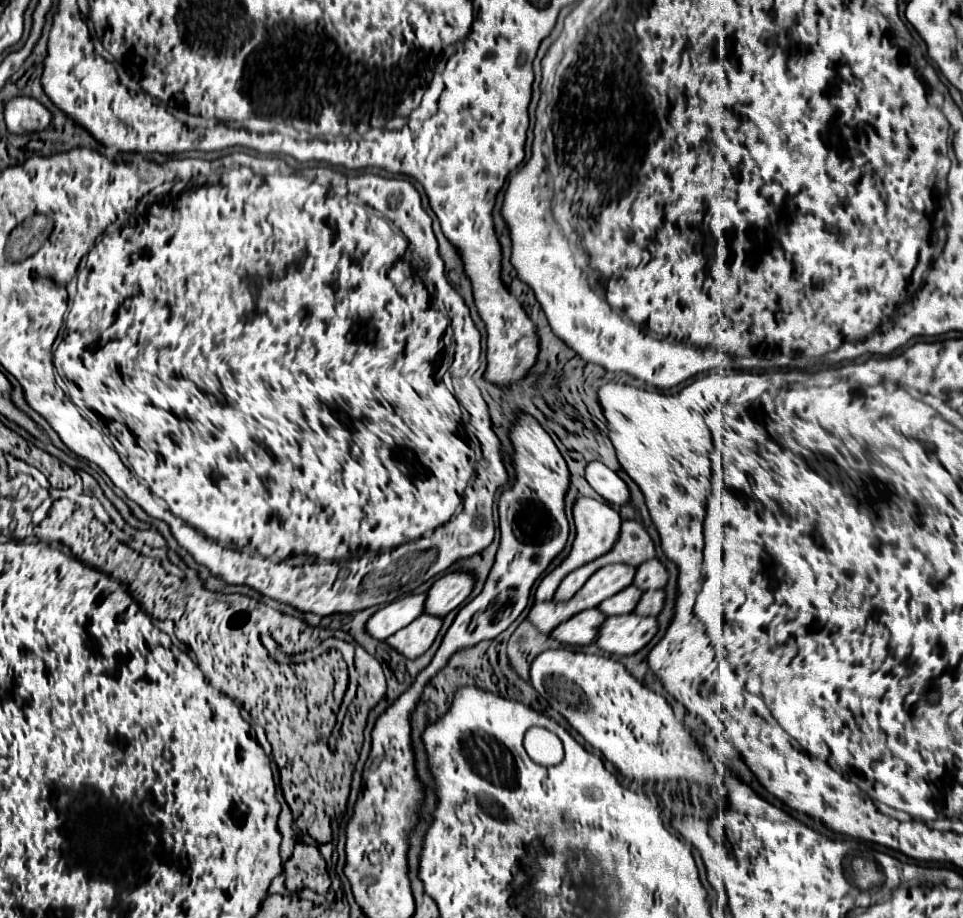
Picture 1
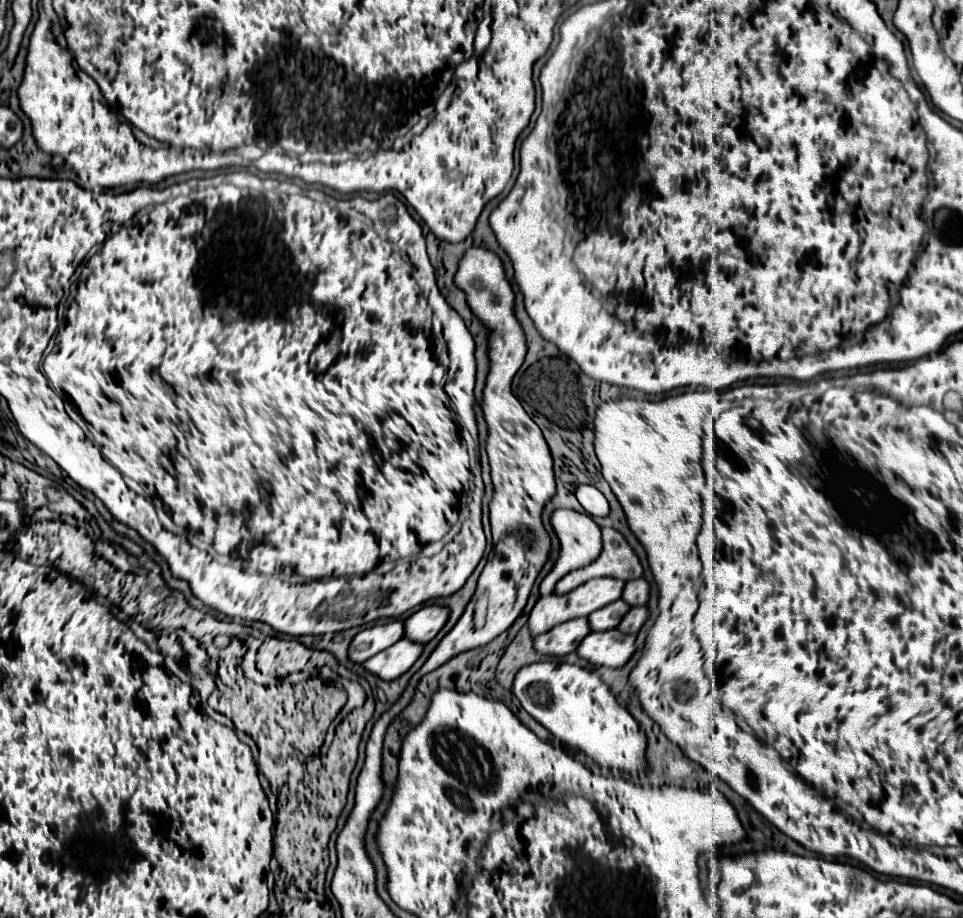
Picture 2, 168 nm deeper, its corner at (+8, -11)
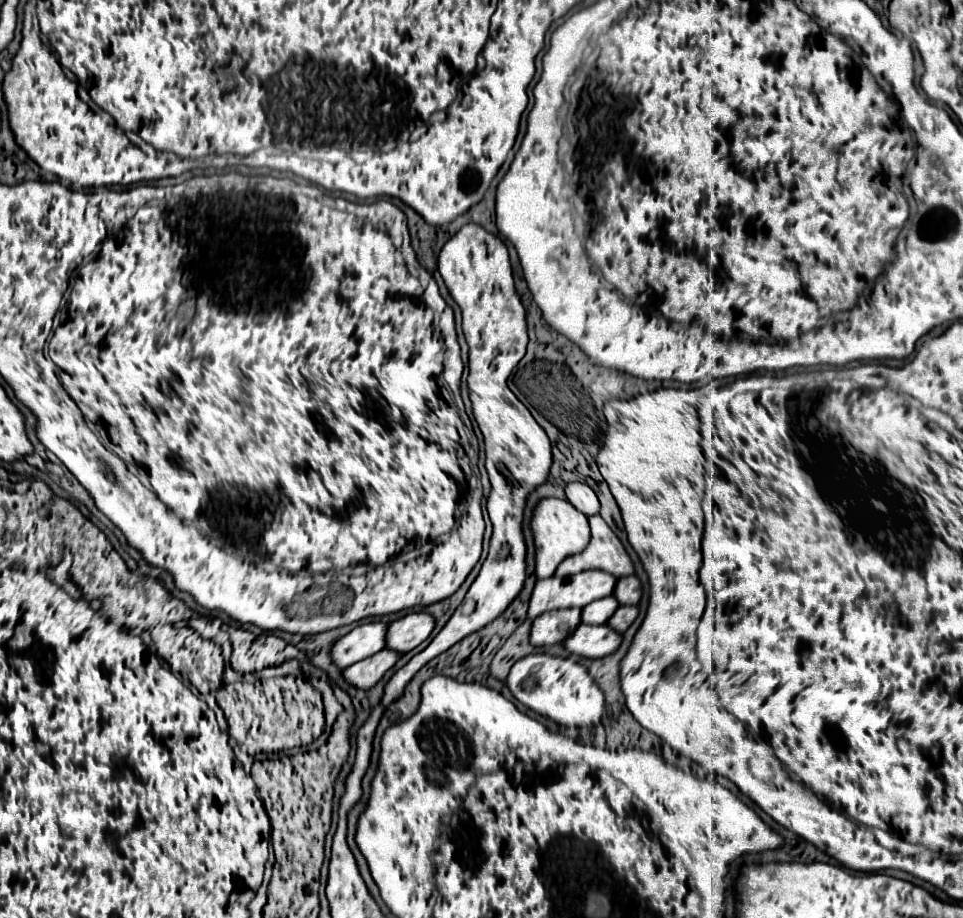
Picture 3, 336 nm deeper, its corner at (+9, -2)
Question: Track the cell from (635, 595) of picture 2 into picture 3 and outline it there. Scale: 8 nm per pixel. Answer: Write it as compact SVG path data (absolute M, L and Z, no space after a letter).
M636 575L630 577L622 577L616 581L614 593L612 593L620 605L638 605L642 589L640 589L640 581Z

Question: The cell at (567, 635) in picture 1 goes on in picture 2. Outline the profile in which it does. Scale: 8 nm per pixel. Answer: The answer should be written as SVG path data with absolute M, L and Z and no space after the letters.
M575 618L571 622L563 622L545 634L535 638L535 650L549 656L565 656L575 652L581 640L591 632L587 618Z

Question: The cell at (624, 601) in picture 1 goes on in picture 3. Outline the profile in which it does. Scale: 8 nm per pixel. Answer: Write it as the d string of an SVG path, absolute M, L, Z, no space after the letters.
M612 595L592 601L590 605L586 605L586 609L582 609L582 623L604 625L610 619L610 615L614 613L614 609L618 609L618 601Z

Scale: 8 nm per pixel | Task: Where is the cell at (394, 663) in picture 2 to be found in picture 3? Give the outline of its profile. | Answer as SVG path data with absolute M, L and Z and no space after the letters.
M382 649L376 655L368 657L366 661L358 661L358 663L346 667L342 671L342 677L346 679L348 685L352 685L356 689L368 691L368 689L372 689L384 677L384 673L388 669L394 667L394 663L398 661L398 657L400 655L394 653L394 651L390 651L390 649Z

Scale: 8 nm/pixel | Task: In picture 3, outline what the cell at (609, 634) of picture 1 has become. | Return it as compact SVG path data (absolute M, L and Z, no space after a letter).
M580 623L578 629L564 641L564 647L582 657L590 659L602 659L618 649L622 641L620 633L614 633L608 625L584 625Z

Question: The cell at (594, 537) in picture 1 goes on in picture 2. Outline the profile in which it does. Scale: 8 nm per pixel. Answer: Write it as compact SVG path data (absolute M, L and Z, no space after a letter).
M555 510L551 524L561 542L559 558L579 558L579 568L583 568L601 554L601 528L589 514L575 510Z

